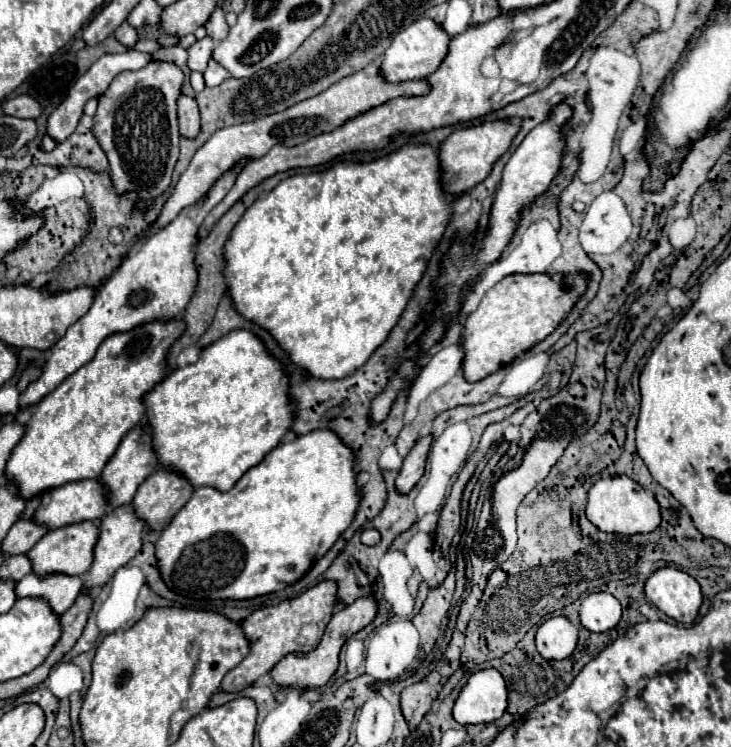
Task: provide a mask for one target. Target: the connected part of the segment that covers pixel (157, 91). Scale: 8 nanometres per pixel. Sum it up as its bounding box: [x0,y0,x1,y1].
[93,61,183,209]

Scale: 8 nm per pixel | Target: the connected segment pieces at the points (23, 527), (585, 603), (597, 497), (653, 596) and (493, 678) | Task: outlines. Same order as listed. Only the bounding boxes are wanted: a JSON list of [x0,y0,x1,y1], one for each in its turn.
[[1,519,47,557],[581,593,621,633],[587,475,661,535],[645,567,703,625],[453,669,507,725]]

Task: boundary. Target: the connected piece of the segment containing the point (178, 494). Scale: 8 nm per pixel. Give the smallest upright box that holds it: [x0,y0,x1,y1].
[131,467,193,531]

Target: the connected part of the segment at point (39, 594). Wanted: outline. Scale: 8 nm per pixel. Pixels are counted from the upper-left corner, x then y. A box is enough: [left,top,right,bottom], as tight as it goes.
[15,573,83,617]

